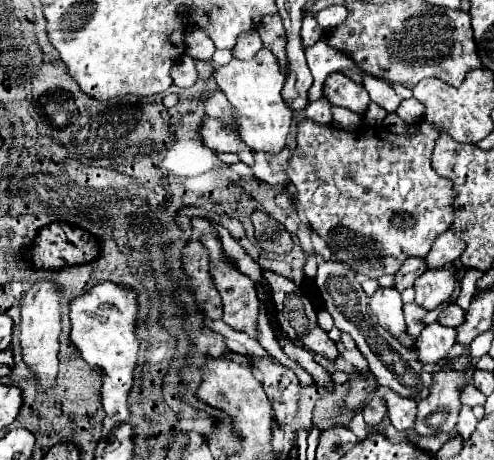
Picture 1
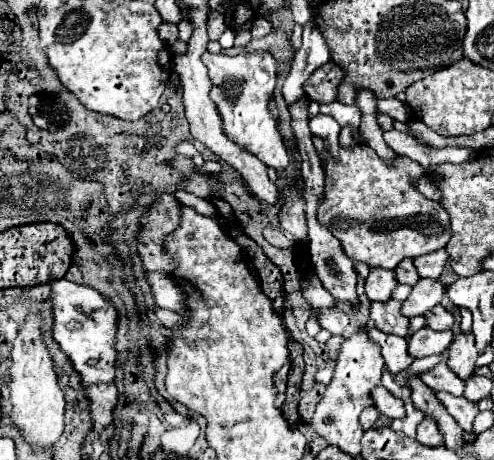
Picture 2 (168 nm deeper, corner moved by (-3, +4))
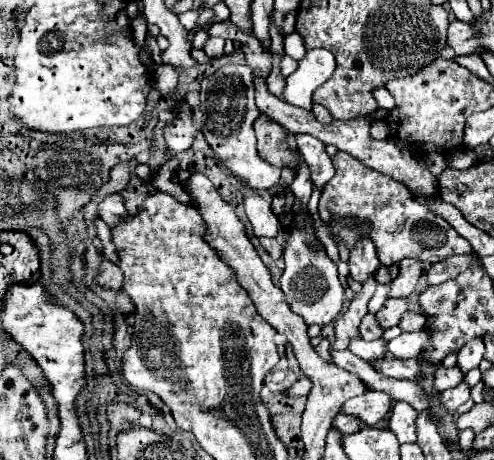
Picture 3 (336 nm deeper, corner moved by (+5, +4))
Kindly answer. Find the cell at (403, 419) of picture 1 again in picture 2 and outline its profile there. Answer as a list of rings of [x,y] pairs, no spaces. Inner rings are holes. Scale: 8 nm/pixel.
[[[376,385],[372,389],[372,403],[378,409],[378,413],[382,413],[382,415],[386,415],[390,419],[402,419],[402,417],[406,417],[402,399],[394,397],[384,385]]]

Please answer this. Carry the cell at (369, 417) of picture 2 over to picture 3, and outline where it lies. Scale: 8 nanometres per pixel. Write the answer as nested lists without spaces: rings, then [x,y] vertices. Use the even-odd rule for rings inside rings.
[[[340,413],[336,415],[334,423],[332,423],[338,431],[344,431],[344,435],[350,435],[352,431],[358,431],[362,427],[362,421],[356,419],[354,415],[346,415],[346,413]]]

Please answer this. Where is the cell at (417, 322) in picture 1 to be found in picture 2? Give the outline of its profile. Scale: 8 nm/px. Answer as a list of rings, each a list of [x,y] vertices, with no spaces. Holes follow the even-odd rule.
[[[390,299],[388,303],[370,303],[370,323],[380,331],[404,337],[410,319],[400,313],[400,301]]]

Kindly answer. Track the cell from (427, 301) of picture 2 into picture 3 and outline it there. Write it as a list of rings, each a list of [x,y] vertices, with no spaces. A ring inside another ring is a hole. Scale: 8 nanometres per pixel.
[[[394,297],[394,299],[388,299],[382,309],[376,313],[376,319],[380,319],[380,325],[384,329],[392,327],[392,325],[398,325],[400,317],[408,311],[408,297]]]

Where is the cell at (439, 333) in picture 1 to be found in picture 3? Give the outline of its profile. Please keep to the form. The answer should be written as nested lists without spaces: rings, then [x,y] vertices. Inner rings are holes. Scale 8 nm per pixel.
[[[418,331],[418,333],[402,333],[400,337],[392,339],[388,343],[388,351],[398,357],[398,359],[418,359],[422,355],[424,345],[428,343],[430,335],[426,331]]]

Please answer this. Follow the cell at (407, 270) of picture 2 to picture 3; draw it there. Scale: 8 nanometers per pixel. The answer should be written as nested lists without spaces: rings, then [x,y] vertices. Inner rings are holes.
[[[398,265],[392,267],[380,267],[380,271],[376,271],[376,281],[378,283],[392,283],[398,277]]]

